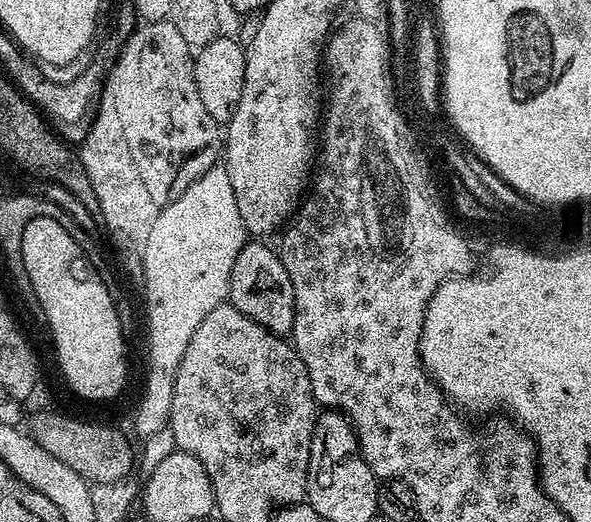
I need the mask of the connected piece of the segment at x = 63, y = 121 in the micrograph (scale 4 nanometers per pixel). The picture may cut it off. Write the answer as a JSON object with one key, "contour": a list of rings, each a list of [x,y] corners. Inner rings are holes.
{"contour":[[[116,16],[113,21],[114,29],[107,36],[103,35],[99,42],[99,49],[92,59],[91,65],[75,81],[70,82],[70,100],[58,100],[58,84],[46,80],[34,80],[34,107],[42,113],[51,128],[71,146],[78,146],[88,134],[94,121],[94,113],[98,110],[98,97],[104,88],[108,70],[114,67],[115,60],[122,52],[126,40],[132,35],[136,27],[135,16]]]}

